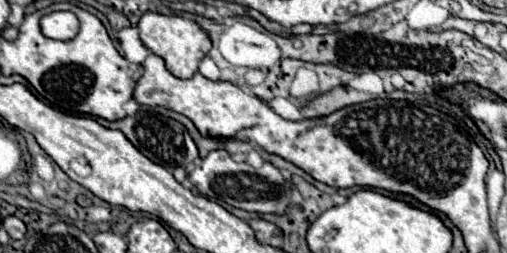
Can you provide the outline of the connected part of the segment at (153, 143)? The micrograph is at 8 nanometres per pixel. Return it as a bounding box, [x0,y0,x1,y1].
[98,108,200,170]

